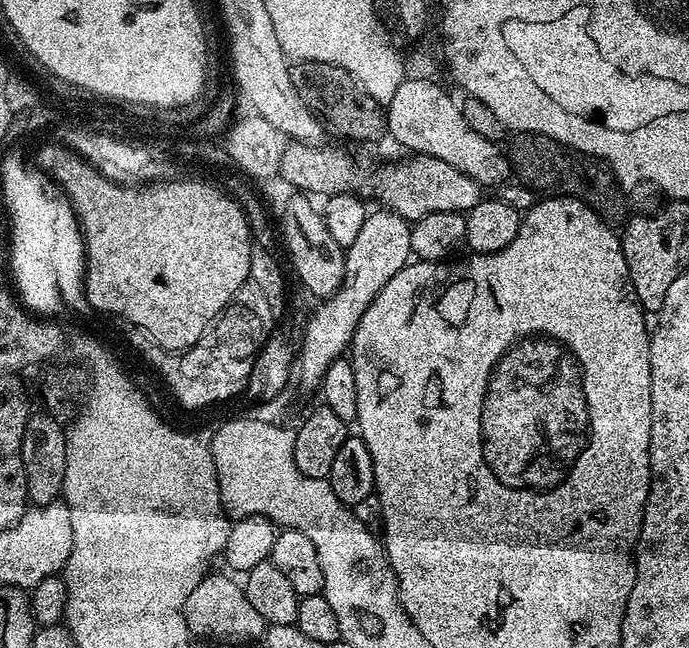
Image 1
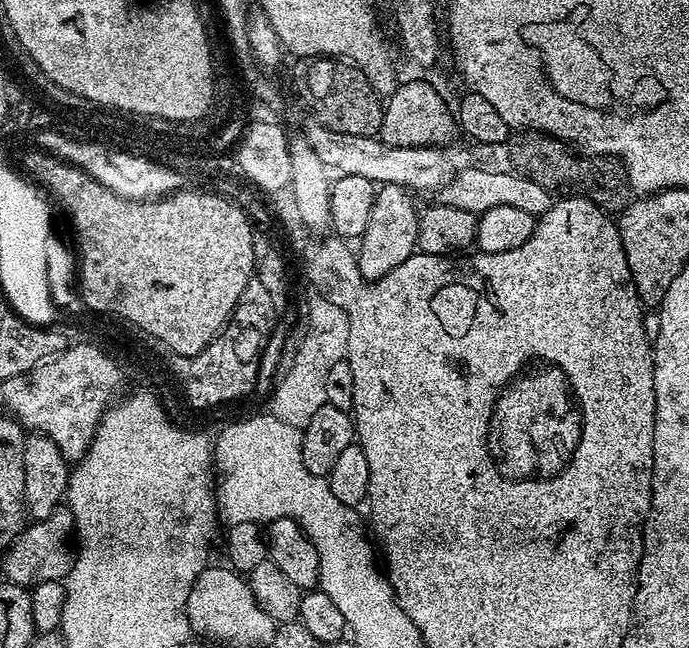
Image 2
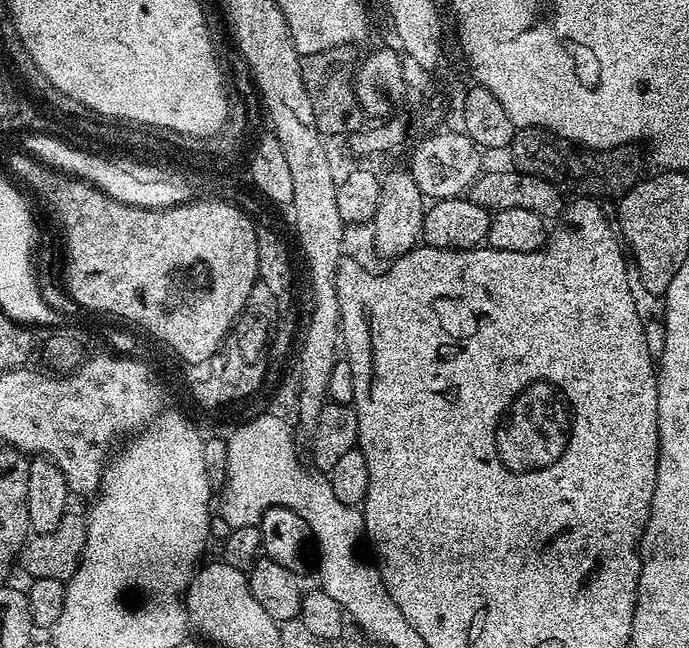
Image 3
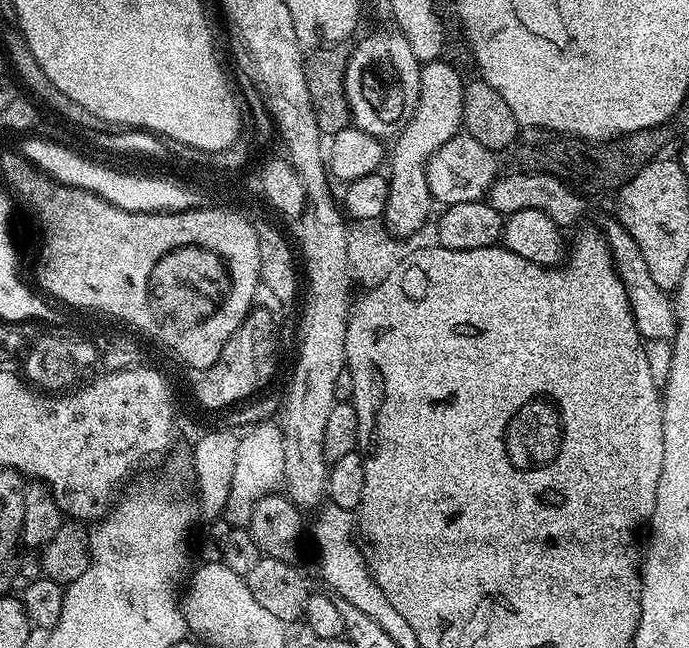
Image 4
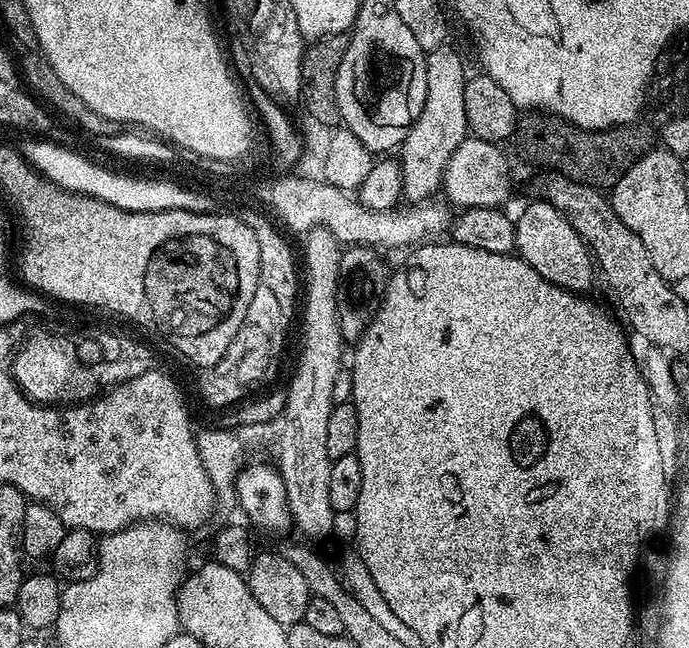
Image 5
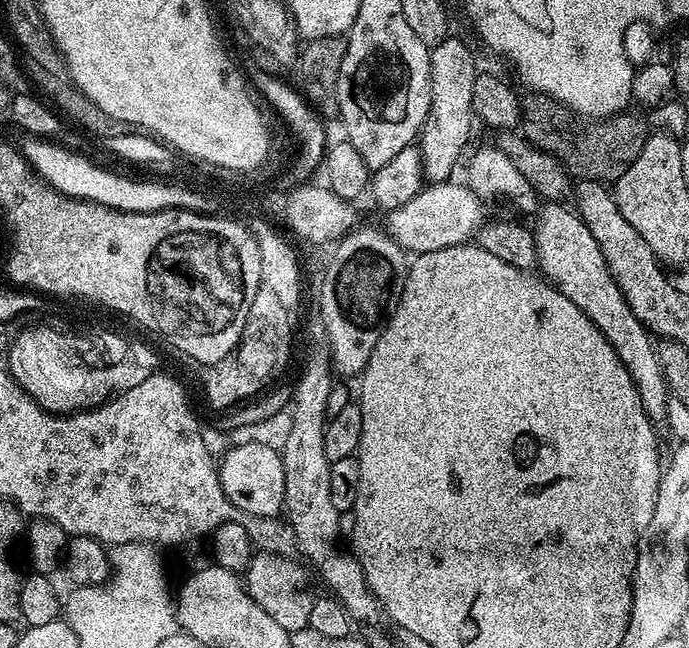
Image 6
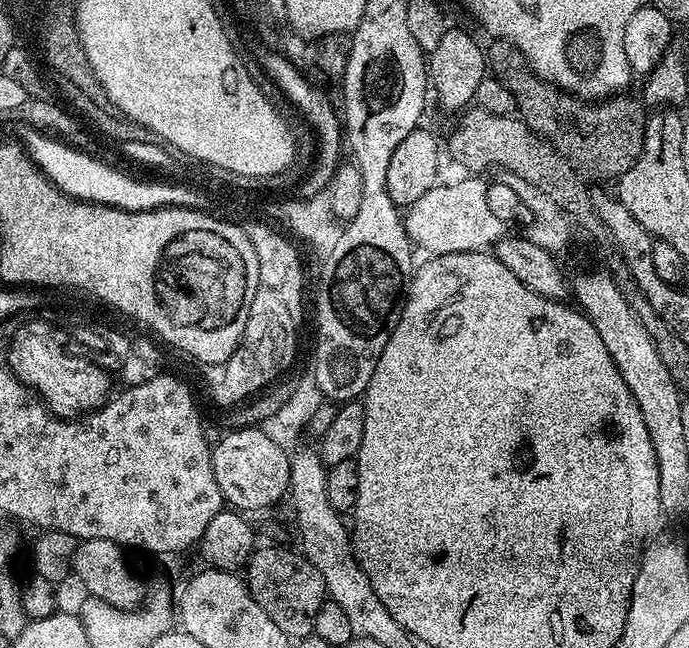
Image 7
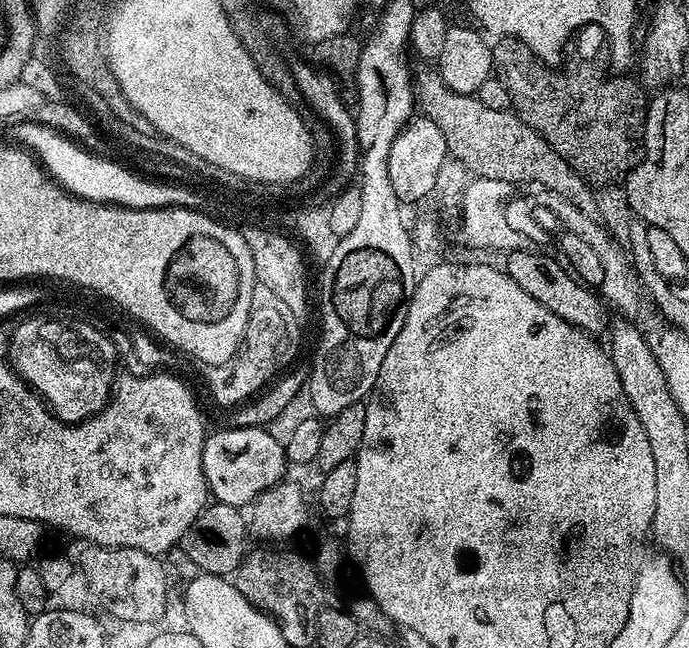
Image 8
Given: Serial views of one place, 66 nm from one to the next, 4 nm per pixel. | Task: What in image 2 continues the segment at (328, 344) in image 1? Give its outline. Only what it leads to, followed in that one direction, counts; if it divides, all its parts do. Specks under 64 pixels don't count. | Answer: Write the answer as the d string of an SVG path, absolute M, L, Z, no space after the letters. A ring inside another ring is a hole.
M385 184L377 191L374 198L374 210L370 210L370 226L366 226L363 236L358 241L358 251L354 256L354 264L359 275L371 282L390 274L394 266L402 266L406 258L417 251L418 222L420 212L411 200L409 189L397 184ZM360 267L360 268L359 268Z

